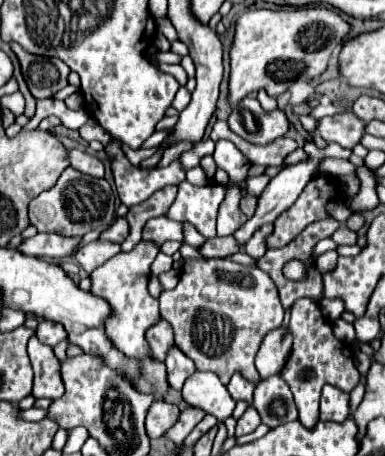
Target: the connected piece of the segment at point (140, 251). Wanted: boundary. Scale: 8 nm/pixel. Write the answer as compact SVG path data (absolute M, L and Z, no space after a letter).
M140 240L130 252L120 252L112 256L108 262L104 262L90 274L92 294L108 300L114 310L114 316L106 320L106 334L116 344L116 348L122 350L126 356L144 358L150 354L144 332L160 318L160 312L158 312L158 300L148 294L146 284L150 276L150 264L158 252L160 252L158 244Z

